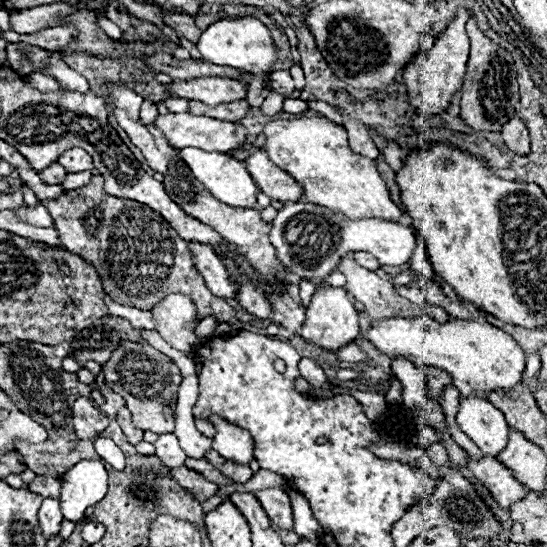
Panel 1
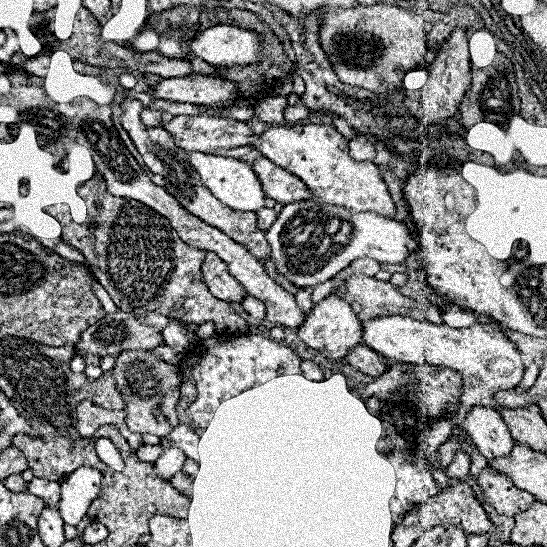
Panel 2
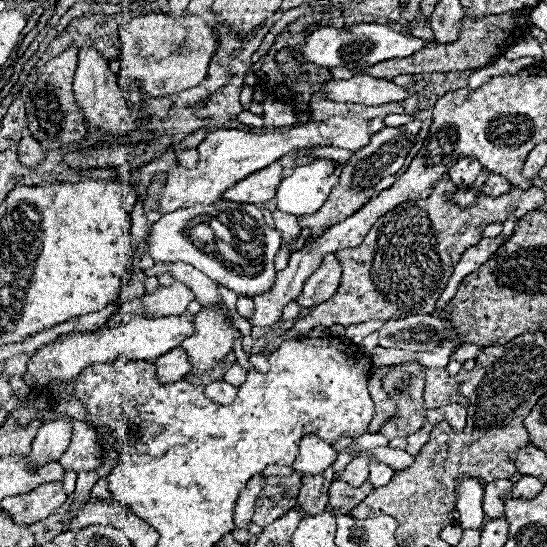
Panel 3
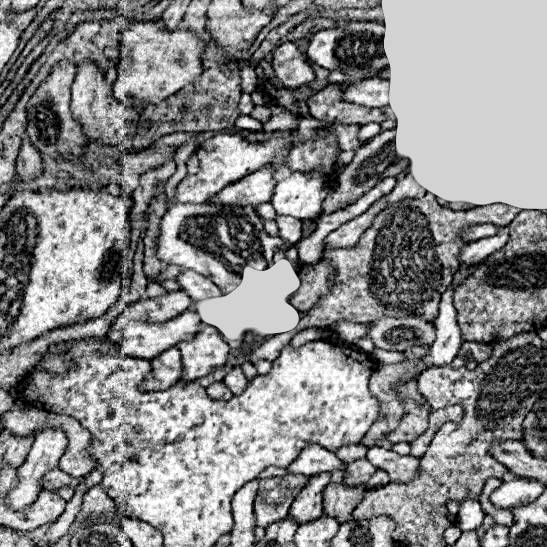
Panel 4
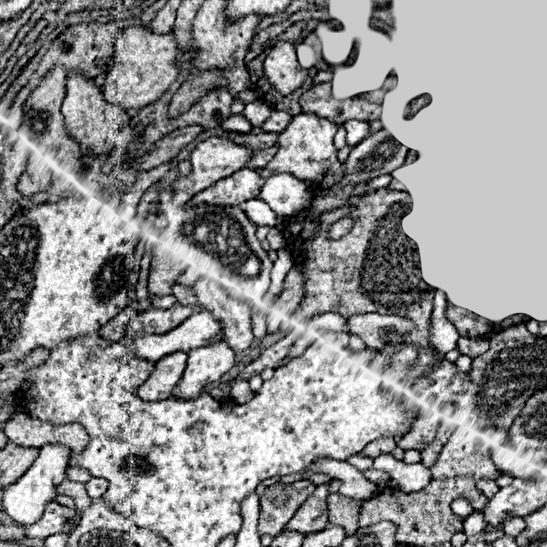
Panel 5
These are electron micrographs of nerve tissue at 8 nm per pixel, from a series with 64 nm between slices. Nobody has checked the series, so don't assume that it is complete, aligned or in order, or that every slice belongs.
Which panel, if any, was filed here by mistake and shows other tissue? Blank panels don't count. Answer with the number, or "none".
none

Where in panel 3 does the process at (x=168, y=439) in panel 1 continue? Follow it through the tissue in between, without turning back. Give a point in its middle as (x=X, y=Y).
(x=380, y=474)

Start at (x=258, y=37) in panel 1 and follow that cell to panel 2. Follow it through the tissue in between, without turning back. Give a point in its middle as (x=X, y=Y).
(x=225, y=46)

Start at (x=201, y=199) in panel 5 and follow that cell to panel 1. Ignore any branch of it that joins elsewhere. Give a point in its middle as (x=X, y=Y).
(x=279, y=187)

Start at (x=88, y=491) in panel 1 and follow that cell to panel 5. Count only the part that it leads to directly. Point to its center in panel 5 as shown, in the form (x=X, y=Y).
(x=475, y=523)

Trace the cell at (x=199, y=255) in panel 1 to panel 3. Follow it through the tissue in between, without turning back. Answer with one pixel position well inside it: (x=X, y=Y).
(x=324, y=284)

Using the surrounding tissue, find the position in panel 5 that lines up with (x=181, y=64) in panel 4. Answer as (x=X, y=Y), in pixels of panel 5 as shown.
(x=175, y=60)

